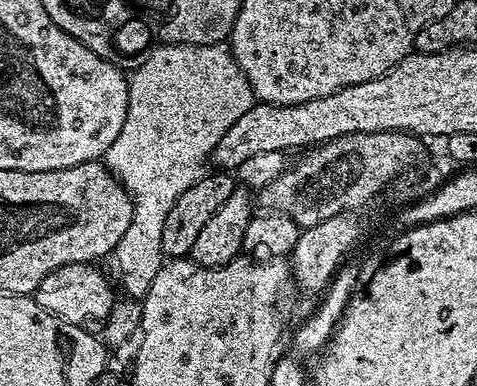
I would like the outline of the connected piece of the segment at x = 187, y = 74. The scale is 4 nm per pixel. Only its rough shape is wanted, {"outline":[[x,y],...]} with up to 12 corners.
{"outline":[[225,44],[151,48],[104,164],[134,202],[127,298],[172,203],[256,103]]}

